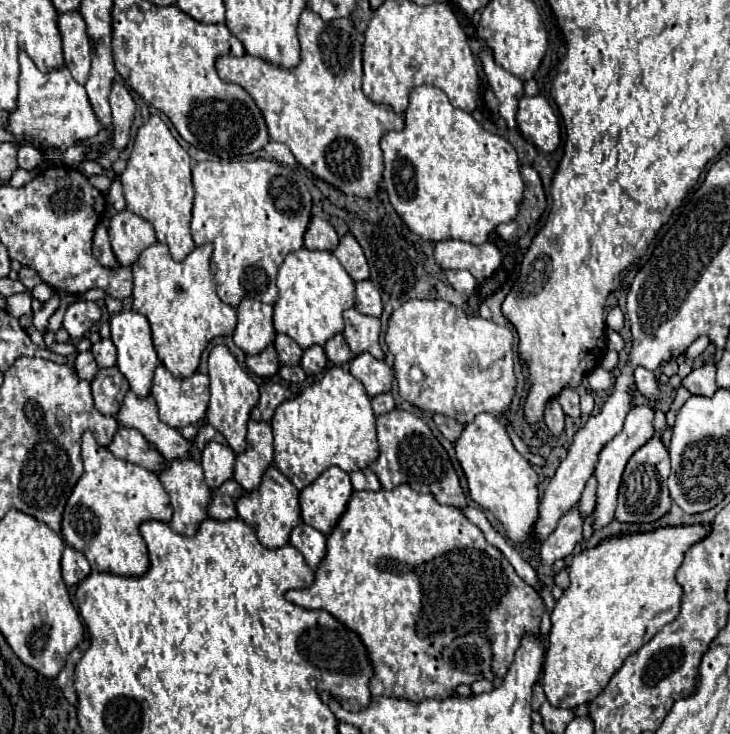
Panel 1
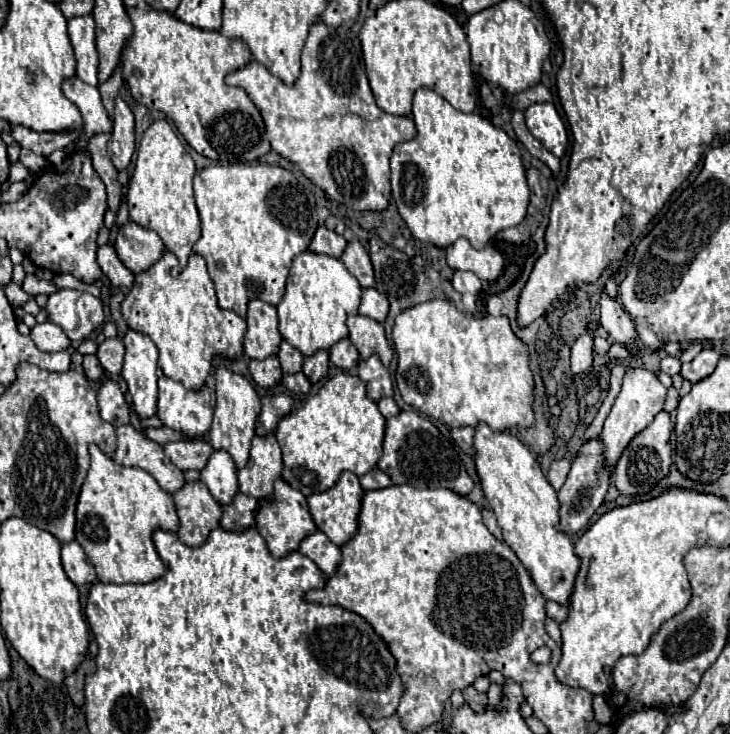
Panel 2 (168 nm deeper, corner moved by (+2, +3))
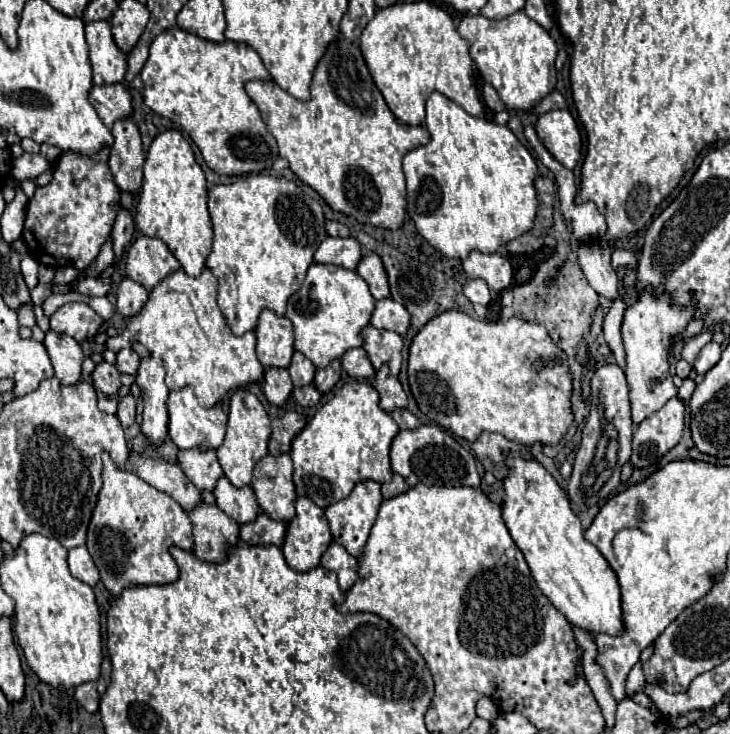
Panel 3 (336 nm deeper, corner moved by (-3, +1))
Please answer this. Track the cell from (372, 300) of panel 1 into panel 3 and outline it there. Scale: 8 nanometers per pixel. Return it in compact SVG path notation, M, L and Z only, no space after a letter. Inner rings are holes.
M380 299L376 301L376 309L372 315L372 325L376 329L386 329L386 331L396 331L402 337L410 329L410 313L406 311L404 305L392 301L392 299Z

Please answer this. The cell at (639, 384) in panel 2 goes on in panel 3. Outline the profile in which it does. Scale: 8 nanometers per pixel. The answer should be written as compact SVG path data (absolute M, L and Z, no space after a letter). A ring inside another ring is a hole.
M646 287L638 293L634 305L630 305L624 313L622 321L622 343L626 351L626 379L630 385L630 403L632 403L632 419L634 423L642 423L648 415L658 411L668 399L672 399L678 389L672 383L670 361L668 355L676 345L676 337L684 333L686 325L694 319L696 307L690 305L674 305L672 297L664 291L660 297L654 297Z

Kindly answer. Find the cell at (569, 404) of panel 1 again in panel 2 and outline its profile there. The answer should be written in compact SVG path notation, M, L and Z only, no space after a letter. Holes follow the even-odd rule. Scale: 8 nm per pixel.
M590 325L571 348L571 372L573 376L587 373L593 364L594 338L596 327Z

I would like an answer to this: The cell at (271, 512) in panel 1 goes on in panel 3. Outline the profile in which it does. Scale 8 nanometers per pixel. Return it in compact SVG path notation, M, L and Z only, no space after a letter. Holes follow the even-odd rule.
M298 497L296 517L288 523L288 533L282 545L286 563L304 573L320 563L320 557L330 541L332 533L324 509L306 497Z

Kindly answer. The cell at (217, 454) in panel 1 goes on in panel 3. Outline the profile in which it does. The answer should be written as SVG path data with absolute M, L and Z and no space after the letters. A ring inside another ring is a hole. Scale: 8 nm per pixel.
M226 477L218 481L214 489L214 497L216 497L216 505L240 525L252 523L260 513L260 505L258 499L254 497L254 491L250 487L238 489Z

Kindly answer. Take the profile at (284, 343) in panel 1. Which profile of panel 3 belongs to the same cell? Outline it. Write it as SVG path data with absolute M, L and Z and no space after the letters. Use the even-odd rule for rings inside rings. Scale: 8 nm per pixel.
M296 351L294 357L292 357L292 363L290 363L288 371L290 371L294 387L302 387L302 385L312 385L316 367L314 367L314 363L310 359L306 359L302 353Z

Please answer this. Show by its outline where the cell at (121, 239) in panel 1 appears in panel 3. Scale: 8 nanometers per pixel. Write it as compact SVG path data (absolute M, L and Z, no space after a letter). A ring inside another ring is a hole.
M136 237L126 251L126 277L138 281L148 291L178 269L178 259L160 239Z

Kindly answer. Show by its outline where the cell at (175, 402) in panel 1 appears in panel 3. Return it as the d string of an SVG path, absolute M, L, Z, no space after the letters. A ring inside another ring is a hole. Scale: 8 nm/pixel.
M184 387L180 391L172 391L170 399L168 399L168 413L170 413L170 439L178 445L178 449L218 449L224 441L224 433L226 433L226 423L224 423L224 409L220 405L216 405L214 409L206 409L198 403L198 399L194 397L190 387Z

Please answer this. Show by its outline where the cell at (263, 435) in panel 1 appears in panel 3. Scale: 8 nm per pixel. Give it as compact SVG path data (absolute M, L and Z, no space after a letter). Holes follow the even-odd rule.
M284 453L278 459L264 456L254 468L252 489L258 497L262 511L274 521L290 521L294 517L294 481L290 457Z

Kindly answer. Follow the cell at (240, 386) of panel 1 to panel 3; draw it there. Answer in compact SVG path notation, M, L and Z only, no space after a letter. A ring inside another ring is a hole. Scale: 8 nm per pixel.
M246 389L234 391L230 397L230 413L228 413L228 429L224 443L218 447L218 461L226 473L226 479L234 487L246 487L252 483L254 465L268 453L270 441L270 417L256 395Z

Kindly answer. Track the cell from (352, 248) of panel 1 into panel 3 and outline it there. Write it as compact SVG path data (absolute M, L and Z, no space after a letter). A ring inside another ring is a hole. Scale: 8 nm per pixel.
M368 255L360 261L356 273L368 283L370 293L374 299L384 299L390 295L390 287L388 287L388 277L386 277L386 269L382 265L382 259L378 255Z

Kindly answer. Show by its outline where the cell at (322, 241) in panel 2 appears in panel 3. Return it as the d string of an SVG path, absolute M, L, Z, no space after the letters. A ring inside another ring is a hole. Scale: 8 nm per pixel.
M326 237L314 255L316 263L330 263L352 271L358 267L360 259L362 259L362 249L354 237L348 237L348 239Z

